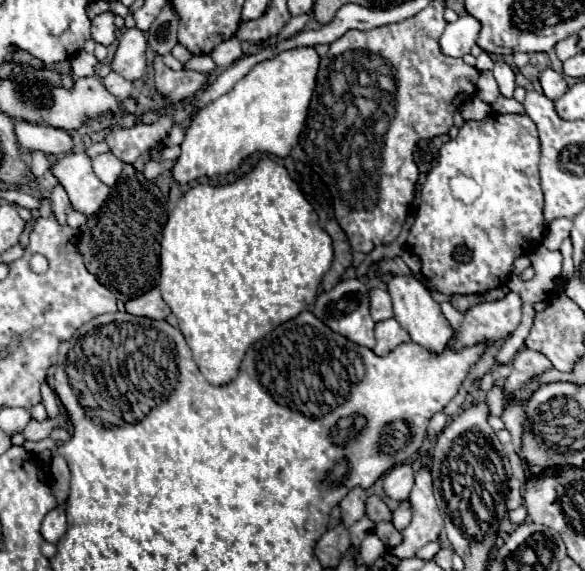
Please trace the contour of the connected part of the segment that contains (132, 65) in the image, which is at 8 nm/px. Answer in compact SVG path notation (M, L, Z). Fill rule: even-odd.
M130 28L122 34L116 54L112 58L112 68L134 82L140 80L146 72L146 36L138 28Z

